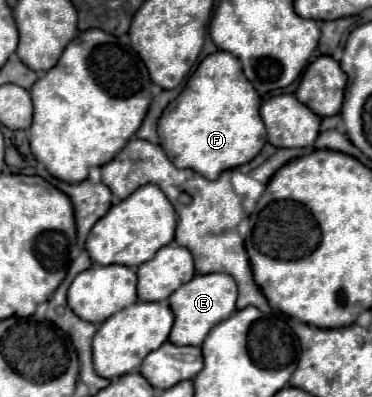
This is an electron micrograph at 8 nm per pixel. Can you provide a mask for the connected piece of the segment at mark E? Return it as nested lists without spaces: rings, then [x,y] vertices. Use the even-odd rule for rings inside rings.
[[[195,274],[193,280],[183,284],[169,296],[169,306],[175,314],[169,342],[179,346],[201,346],[207,332],[233,314],[235,300],[237,284],[229,274]]]

